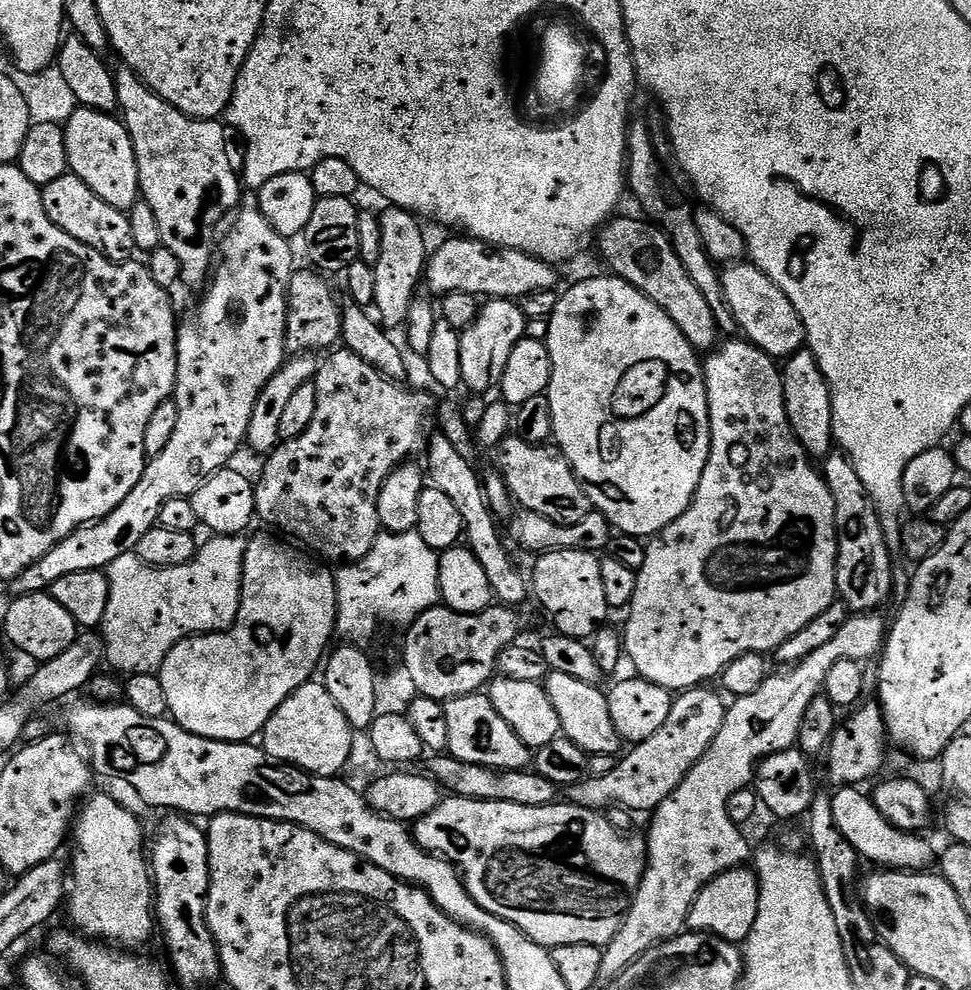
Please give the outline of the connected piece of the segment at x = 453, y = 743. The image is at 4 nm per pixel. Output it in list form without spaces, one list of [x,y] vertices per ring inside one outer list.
[[[487,694],[475,696],[459,696],[457,700],[450,700],[444,704],[446,710],[446,730],[450,733],[450,746],[447,755],[458,758],[462,762],[470,762],[478,766],[494,768],[501,772],[518,772],[527,769],[533,763],[533,749],[527,748],[502,722],[502,714],[494,710]]]

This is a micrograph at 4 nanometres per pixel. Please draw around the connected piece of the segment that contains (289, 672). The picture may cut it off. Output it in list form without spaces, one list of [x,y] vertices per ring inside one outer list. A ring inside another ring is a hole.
[[[256,536],[247,541],[236,623],[227,632],[209,632],[179,640],[164,660],[162,679],[168,711],[171,719],[190,734],[237,742],[259,737],[278,706],[313,679],[312,671],[321,667],[329,651],[328,643],[336,632],[336,578],[333,569],[317,562],[299,547],[272,536]]]

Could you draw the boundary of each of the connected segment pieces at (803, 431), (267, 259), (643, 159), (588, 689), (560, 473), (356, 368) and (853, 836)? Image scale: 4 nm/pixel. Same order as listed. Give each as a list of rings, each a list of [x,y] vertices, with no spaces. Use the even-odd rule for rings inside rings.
[[[810,350],[795,352],[782,364],[784,377],[784,401],[786,414],[798,442],[807,450],[809,457],[824,458],[834,448],[834,410],[830,386]]]
[[[245,195],[243,197],[242,207],[235,213],[234,219],[236,221],[233,222],[232,229],[228,232],[228,237],[225,240],[223,237],[222,243],[219,245],[218,267],[211,273],[210,283],[207,285],[207,288],[209,287],[208,293],[205,294],[204,301],[200,304],[200,309],[189,320],[181,319],[176,329],[178,374],[176,375],[174,399],[178,406],[178,430],[174,430],[174,435],[171,436],[166,450],[162,450],[162,454],[151,457],[145,463],[142,478],[138,478],[138,486],[134,486],[134,490],[130,490],[128,497],[110,515],[104,516],[96,521],[95,524],[85,524],[83,528],[79,528],[77,532],[70,534],[62,542],[58,542],[58,546],[54,546],[54,550],[50,550],[50,554],[43,556],[34,566],[30,566],[25,572],[18,574],[18,578],[10,581],[11,595],[13,597],[29,596],[32,592],[48,592],[54,586],[54,582],[58,582],[58,578],[66,578],[66,574],[78,574],[81,570],[94,570],[95,572],[106,570],[110,566],[110,562],[114,562],[114,558],[122,558],[122,554],[135,552],[138,542],[142,542],[142,537],[149,530],[159,525],[162,506],[166,506],[166,502],[170,502],[174,498],[192,497],[202,486],[202,482],[206,482],[215,472],[220,471],[221,468],[227,468],[233,463],[232,455],[239,450],[240,444],[242,448],[242,445],[245,443],[248,427],[250,426],[250,418],[254,414],[254,402],[258,402],[258,394],[262,394],[266,382],[270,382],[270,378],[274,378],[274,374],[278,374],[278,370],[284,365],[286,359],[284,335],[286,334],[286,318],[288,317],[288,283],[292,277],[294,265],[292,265],[292,248],[288,245],[291,244],[289,237],[278,234],[272,229],[270,222],[266,222],[266,218],[260,212],[255,195]],[[232,307],[240,308],[240,313],[236,313]]]
[[[633,119],[629,123],[627,154],[625,177],[631,195],[633,192],[646,212],[644,214],[668,233],[668,241],[674,246],[674,254],[678,254],[682,266],[686,266],[686,274],[690,274],[690,279],[694,282],[694,286],[698,286],[698,290],[702,290],[702,298],[706,298],[706,302],[710,302],[710,310],[714,310],[717,329],[723,335],[725,332],[725,337],[739,337],[741,335],[740,327],[726,302],[726,294],[722,290],[722,282],[720,281],[721,273],[710,258],[708,251],[705,250],[704,243],[700,241],[700,231],[696,225],[696,217],[691,211],[688,213],[684,208],[675,208],[668,201],[668,196],[664,193],[662,186],[660,162],[652,140],[652,134],[647,124],[642,120]]]
[[[549,671],[543,686],[546,694],[550,694],[550,702],[554,702],[554,710],[558,710],[563,739],[574,742],[574,746],[578,746],[592,758],[621,755],[622,741],[618,730],[614,730],[614,718],[610,718],[610,706],[603,687],[578,682],[578,678],[553,671]]]
[[[509,434],[508,437],[501,442],[499,448],[495,449],[496,464],[499,475],[503,476],[504,484],[508,487],[508,491],[515,503],[519,505],[525,512],[533,512],[534,514],[542,514],[542,518],[550,518],[550,522],[561,524],[562,526],[574,526],[578,522],[582,522],[582,518],[586,518],[592,513],[592,501],[588,498],[585,485],[578,479],[576,472],[569,466],[564,453],[556,446],[537,446],[526,442],[521,436]]]
[[[336,350],[324,358],[316,369],[314,381],[318,390],[318,410],[314,410],[314,422],[310,422],[298,438],[277,444],[265,459],[268,461],[264,464],[264,473],[260,481],[257,479],[254,484],[256,514],[270,527],[277,528],[272,529],[277,533],[285,532],[280,534],[293,536],[288,538],[321,561],[332,566],[343,566],[356,564],[376,545],[382,531],[378,518],[380,491],[395,468],[415,457],[412,455],[419,448],[421,451],[425,447],[424,427],[428,420],[430,424],[430,408],[428,412],[428,404],[422,397],[411,396],[403,388],[403,383],[387,380],[378,374],[378,370],[374,370],[374,366],[362,362],[362,358],[353,352]]]
[[[844,786],[837,789],[832,796],[832,813],[834,814],[835,825],[855,850],[867,863],[876,863],[877,867],[891,871],[925,871],[930,864],[935,863],[936,853],[933,848],[924,840],[925,837],[915,833],[908,833],[890,826],[878,813],[871,797],[860,792],[854,786]]]

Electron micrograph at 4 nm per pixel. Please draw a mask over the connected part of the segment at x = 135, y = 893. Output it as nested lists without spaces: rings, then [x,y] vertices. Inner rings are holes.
[[[94,796],[79,809],[74,821],[76,857],[72,864],[70,860],[70,887],[66,892],[66,912],[68,908],[68,920],[73,924],[69,925],[89,938],[111,942],[124,950],[136,950],[151,938],[152,928],[154,932],[154,885],[146,846],[144,850],[144,828],[139,818],[114,797]]]

